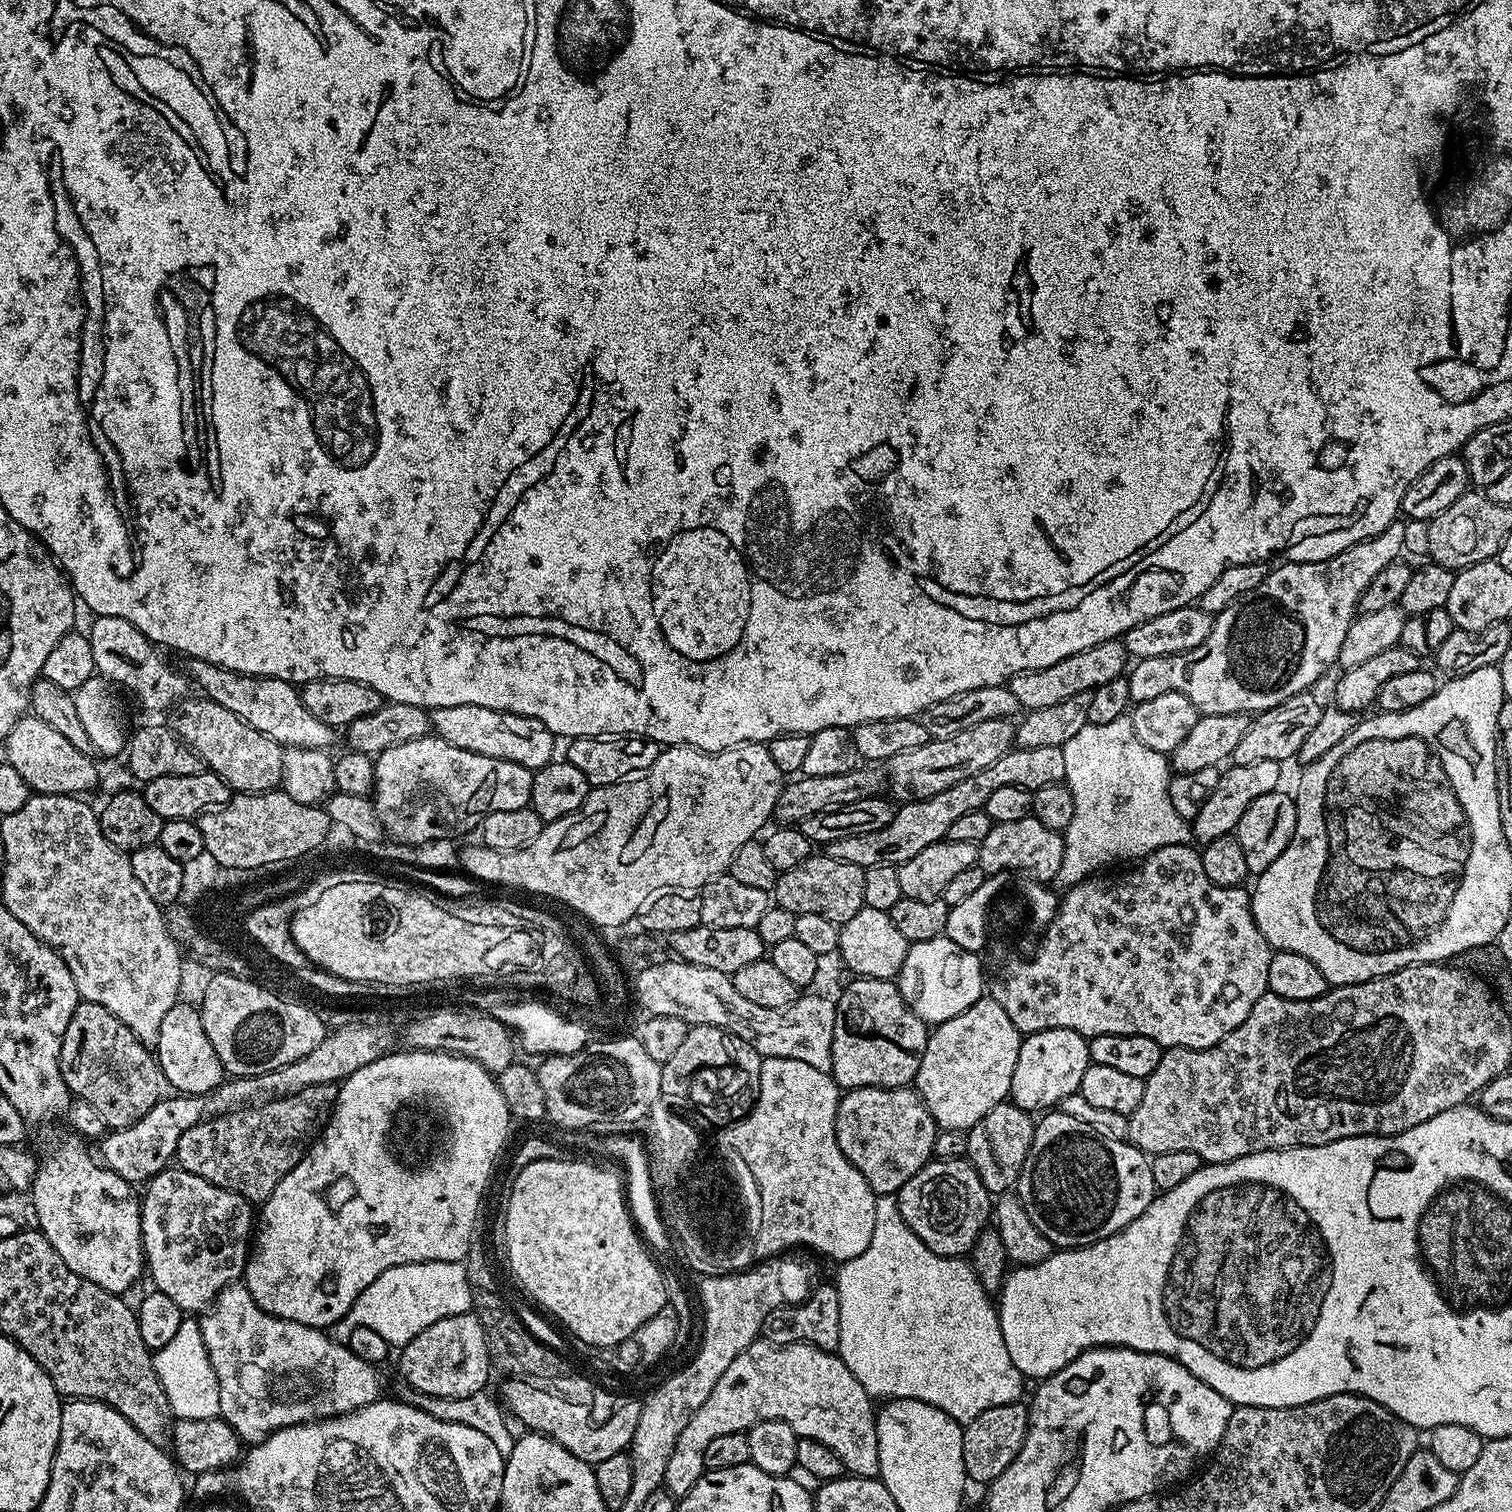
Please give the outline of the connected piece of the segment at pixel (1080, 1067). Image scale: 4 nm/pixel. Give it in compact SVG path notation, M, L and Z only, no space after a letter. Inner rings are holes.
M1074 1030L1027 1033L1020 1041L1018 1062L1014 1066L1011 1103L1033 1114L1055 1109L1067 1096L1079 1093L1082 1074L1086 1074L1089 1063L1088 1040Z

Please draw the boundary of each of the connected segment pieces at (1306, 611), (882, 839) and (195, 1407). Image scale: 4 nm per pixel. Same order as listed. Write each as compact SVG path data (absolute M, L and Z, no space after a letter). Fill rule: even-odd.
M1394 522L1386 526L1382 534L1358 542L1328 560L1309 564L1284 562L1281 568L1273 567L1262 586L1254 586L1254 590L1242 594L1242 598L1226 606L1226 610L1215 613L1212 629L1210 634L1206 634L1206 642L1202 642L1202 646L1162 658L1136 660L1126 676L1132 704L1150 702L1150 698L1177 692L1190 698L1201 716L1259 714L1286 702L1286 698L1294 698L1294 694L1309 691L1313 687L1311 684L1331 664L1339 661L1346 630L1350 630L1358 615L1362 590L1370 586L1370 578L1374 578L1374 574L1390 566L1390 562L1401 559L1403 552L1400 551L1407 536L1408 532L1400 522Z
M1038 746L1038 750L1013 747L998 762L986 766L986 770L978 770L978 774L970 774L970 778L962 778L962 782L954 782L950 790L942 790L942 794L934 794L925 800L909 800L897 807L894 818L882 830L874 830L870 834L854 834L854 838L838 838L826 846L826 854L835 860L850 862L854 866L865 869L870 866L890 866L907 862L926 850L934 842L947 837L950 826L958 818L970 814L970 810L984 807L986 798L994 794L994 790L1002 786L1018 786L1035 790L1042 786L1061 783L1066 774L1066 758L1063 748L1054 746Z
M186 1318L182 1326L178 1326L174 1338L170 1338L166 1346L155 1349L152 1361L156 1367L156 1376L162 1382L162 1390L166 1390L166 1398L176 1420L215 1420L220 1416L218 1378L214 1374L206 1342L202 1342L202 1330L195 1319Z

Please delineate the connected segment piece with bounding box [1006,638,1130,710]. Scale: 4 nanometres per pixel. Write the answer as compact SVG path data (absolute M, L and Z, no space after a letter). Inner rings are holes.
M1117 638L1102 642L1098 646L1090 646L1078 654L1070 654L1070 658L1062 658L1062 662L1054 662L1054 666L1019 672L1006 686L1012 691L1014 698L1018 698L1021 709L1058 706L1058 702L1066 702L1066 698L1074 698L1074 694L1092 693L1098 686L1124 676L1129 664L1130 657L1124 649L1124 641Z

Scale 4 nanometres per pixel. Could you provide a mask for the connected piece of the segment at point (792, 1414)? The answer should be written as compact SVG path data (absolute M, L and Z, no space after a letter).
M757 1338L750 1347L742 1350L742 1354L738 1354L738 1358L734 1358L734 1362L730 1362L730 1367L723 1372L722 1378L718 1378L718 1386L714 1386L714 1390L710 1390L710 1398L706 1398L706 1402L702 1402L702 1406L698 1406L698 1410L690 1418L690 1422L686 1422L686 1430L682 1430L682 1434L678 1434L678 1442L674 1446L674 1452L670 1454L670 1462L666 1462L663 1487L667 1488L669 1494L677 1498L686 1495L694 1486L694 1482L698 1482L698 1478L703 1476L706 1471L704 1467L704 1455L706 1454L706 1446L710 1446L712 1439L718 1438L718 1434L747 1432L753 1424L757 1424L763 1420L781 1420L782 1422L786 1422L786 1426L790 1426L790 1430L796 1432L797 1437L814 1438L814 1442L822 1442L822 1446L830 1446L830 1450L834 1450L834 1454L838 1454L838 1458L842 1458L842 1466L845 1473L853 1476L879 1477L878 1430L876 1429L876 1412L874 1411L874 1407L872 1408L872 1404L874 1404L873 1397L869 1396L862 1386L862 1382L858 1382L858 1378L854 1378L854 1374L850 1374L846 1362L842 1362L836 1352L827 1352L816 1347L815 1344L785 1344L777 1346L768 1343L763 1338Z

